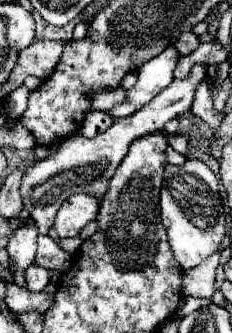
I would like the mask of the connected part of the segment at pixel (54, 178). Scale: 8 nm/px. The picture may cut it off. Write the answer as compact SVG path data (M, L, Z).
M195 64L191 74L183 80L173 80L171 86L167 86L163 92L159 92L149 104L145 104L135 114L117 120L109 130L95 138L85 138L81 134L75 134L75 138L67 138L67 142L61 142L57 152L45 160L33 162L25 168L21 178L21 200L27 208L29 216L35 220L35 226L41 234L47 234L47 230L53 226L53 218L71 194L75 192L87 192L95 194L99 200L103 198L109 180L113 178L117 166L125 158L129 146L133 140L143 138L153 132L161 132L163 126L189 110L189 104L193 104L193 96L197 92L197 86L207 78L207 64Z

